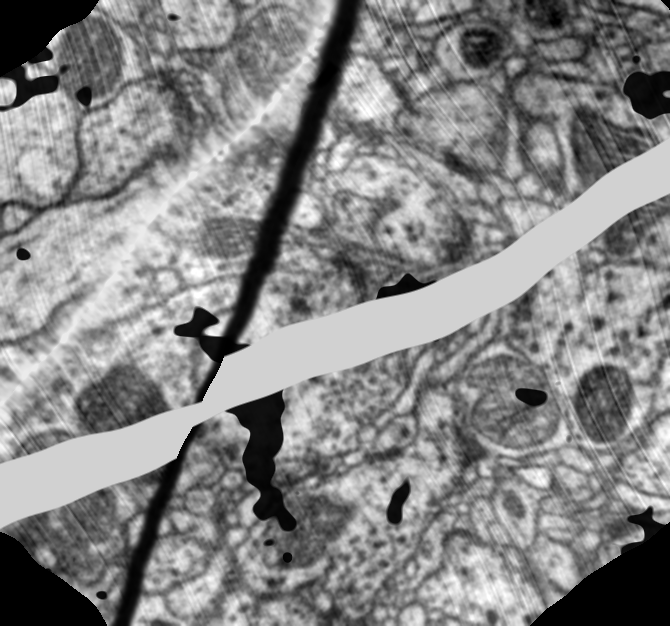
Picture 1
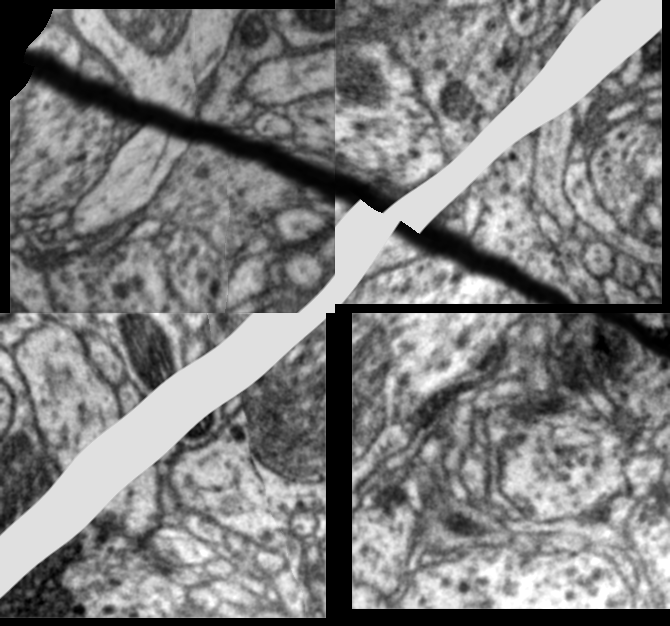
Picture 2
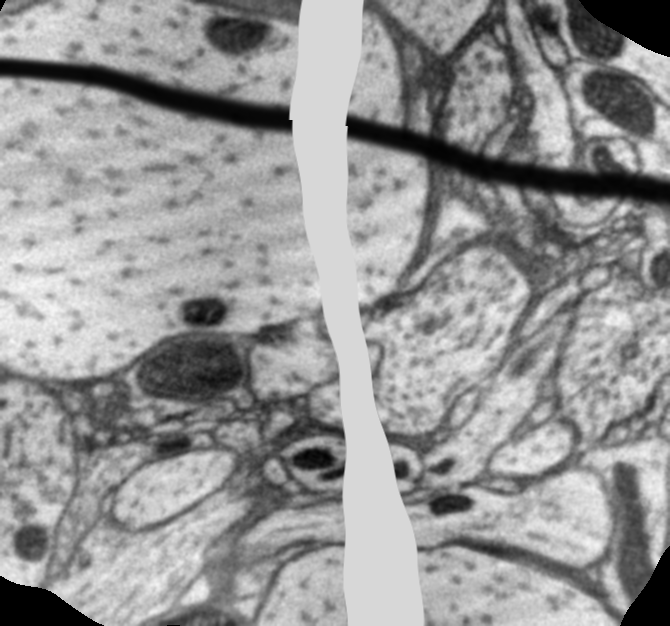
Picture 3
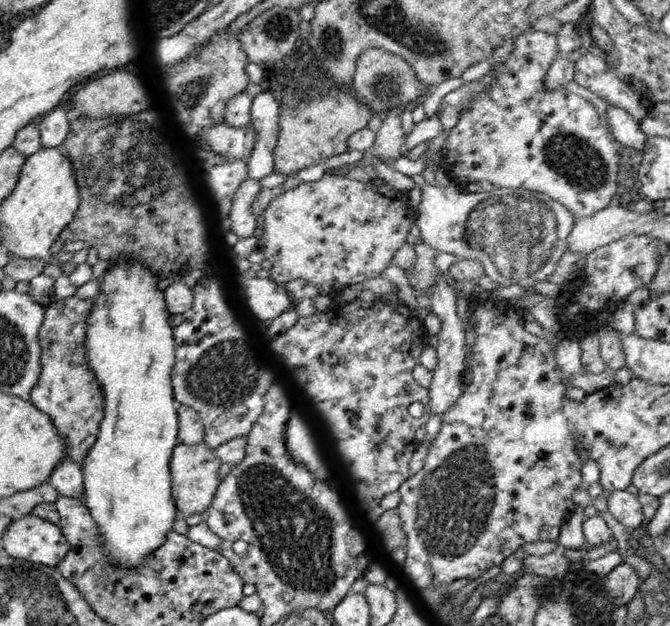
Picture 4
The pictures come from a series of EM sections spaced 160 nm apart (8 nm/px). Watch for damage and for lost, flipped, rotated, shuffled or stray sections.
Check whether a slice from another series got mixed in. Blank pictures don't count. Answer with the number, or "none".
3

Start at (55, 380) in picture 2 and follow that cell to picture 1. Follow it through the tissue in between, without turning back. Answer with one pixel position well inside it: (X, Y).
(149, 117)

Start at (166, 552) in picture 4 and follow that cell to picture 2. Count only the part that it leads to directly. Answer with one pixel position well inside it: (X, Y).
(44, 588)

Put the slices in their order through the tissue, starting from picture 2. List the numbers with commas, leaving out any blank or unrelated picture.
2, 4, 1

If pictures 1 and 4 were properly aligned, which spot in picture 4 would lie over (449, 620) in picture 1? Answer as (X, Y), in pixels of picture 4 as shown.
(648, 471)

